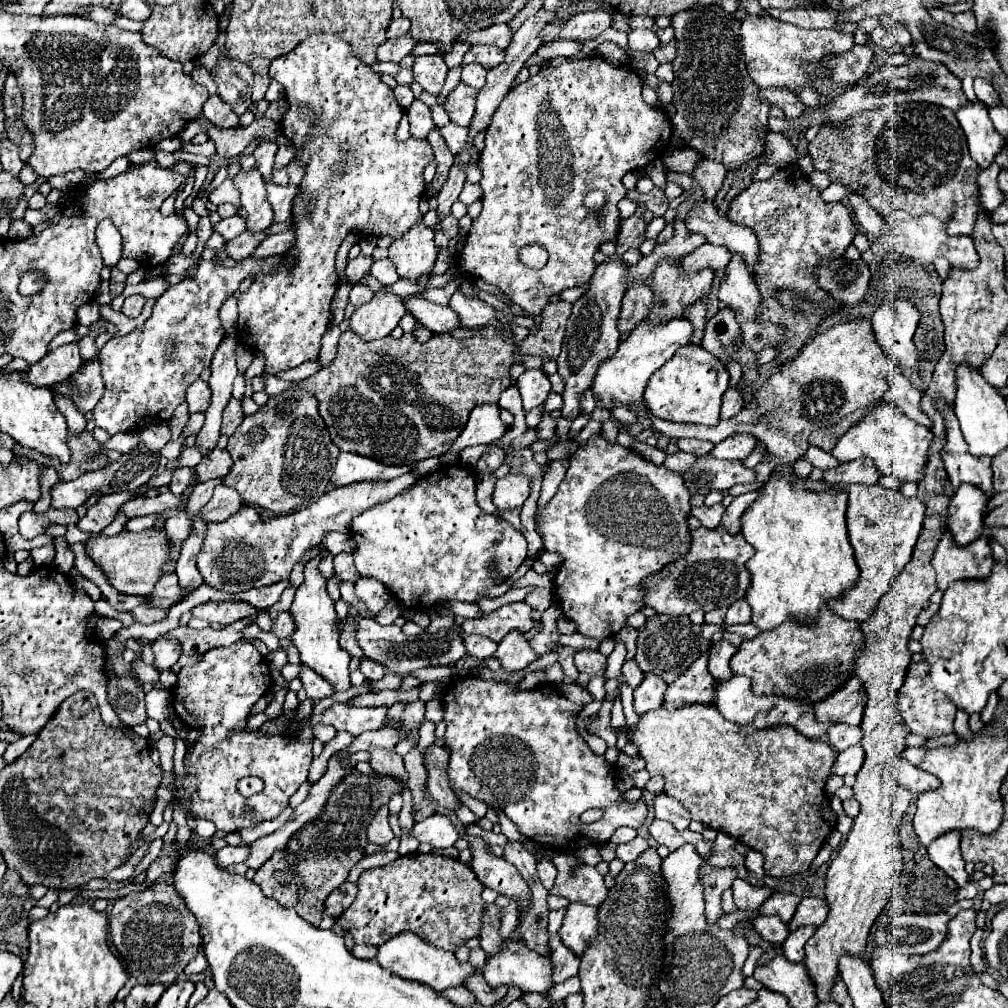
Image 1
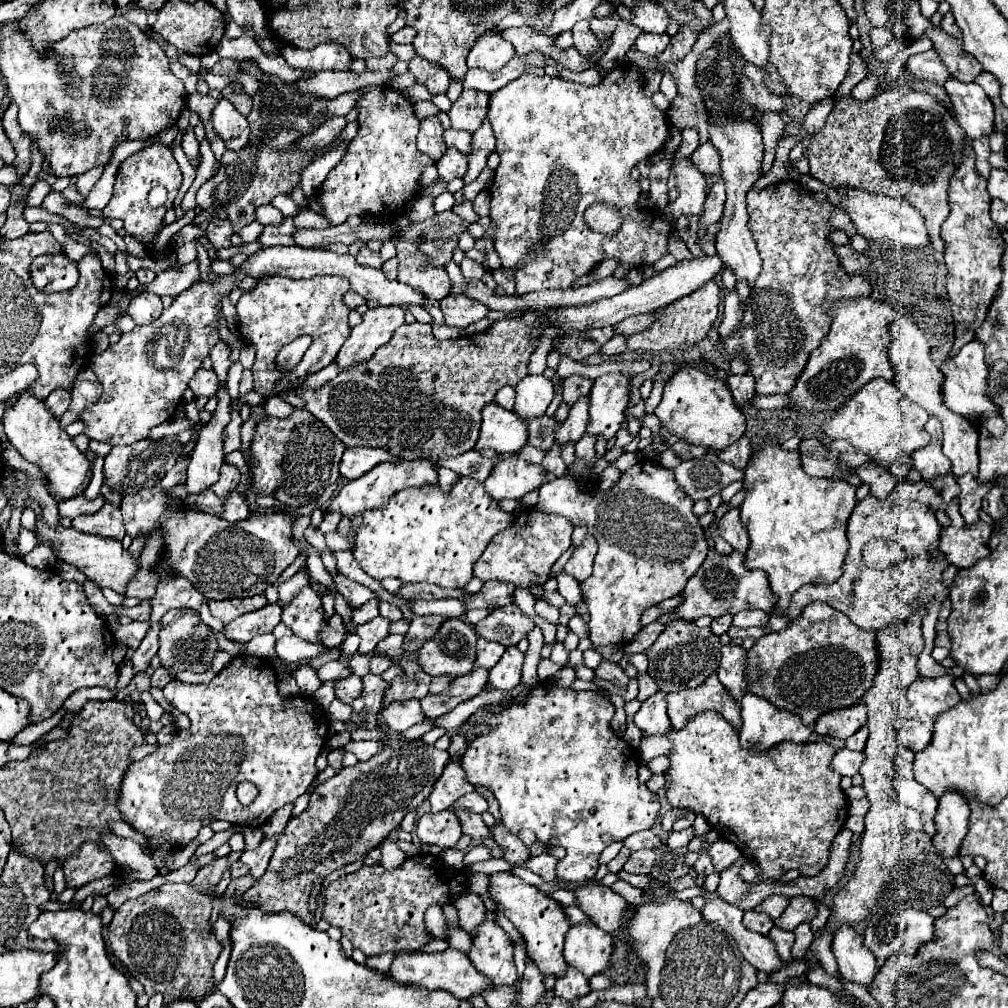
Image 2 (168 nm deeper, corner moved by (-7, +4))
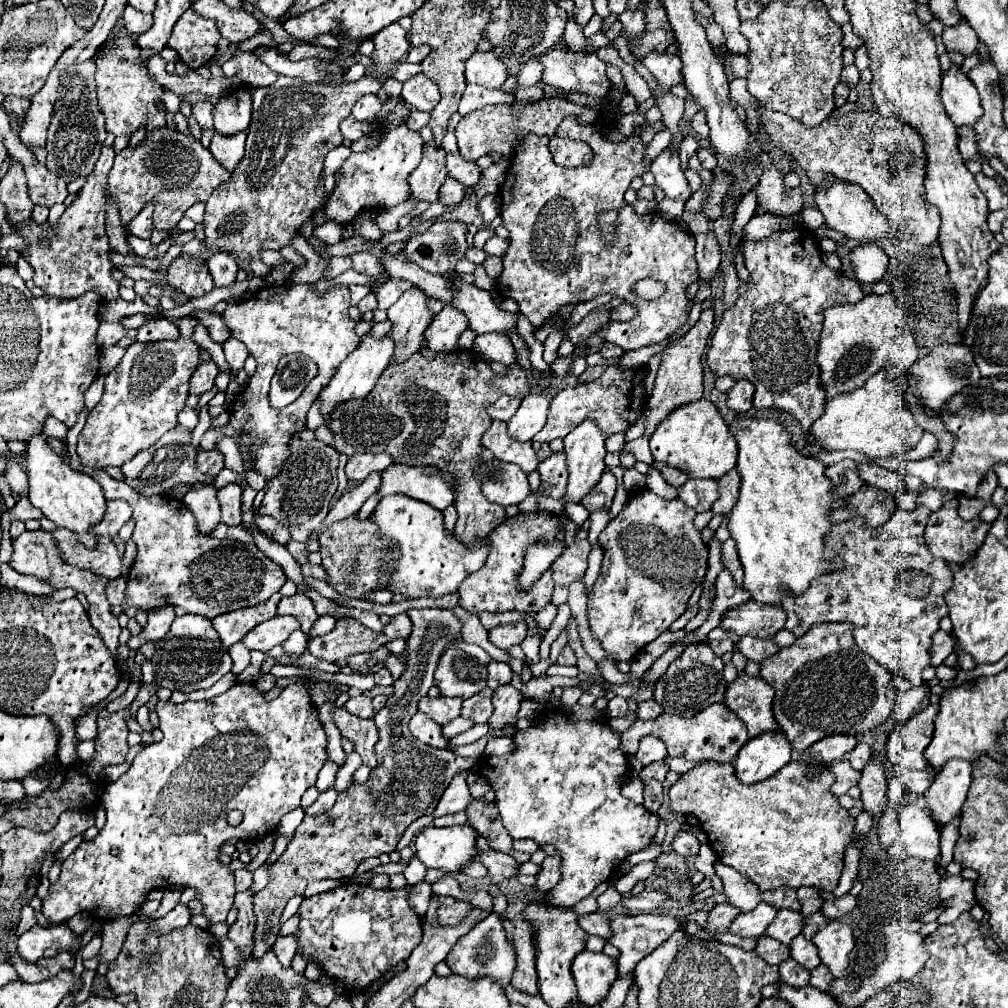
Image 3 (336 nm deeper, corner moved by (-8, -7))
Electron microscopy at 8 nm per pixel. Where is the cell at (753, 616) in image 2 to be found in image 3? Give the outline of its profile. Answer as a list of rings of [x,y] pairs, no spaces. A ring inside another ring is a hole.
[[[742,635],[736,647],[746,655],[746,659],[752,659],[756,663],[760,663],[768,655],[774,655],[780,649],[774,643],[774,639],[760,639],[760,637],[752,637],[752,635]]]

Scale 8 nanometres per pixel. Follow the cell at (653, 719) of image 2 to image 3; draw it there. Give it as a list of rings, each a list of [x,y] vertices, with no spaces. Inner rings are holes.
[[[644,735],[640,739],[640,747],[638,747],[638,753],[634,757],[638,761],[642,761],[642,765],[662,761],[666,757],[666,745],[664,745],[662,739],[658,739],[654,735]]]

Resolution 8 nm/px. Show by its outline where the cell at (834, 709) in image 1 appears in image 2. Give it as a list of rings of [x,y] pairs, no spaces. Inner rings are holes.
[[[859,702],[851,708],[823,714],[815,722],[815,734],[845,740],[851,734],[855,734],[861,726],[865,726],[865,722],[867,722],[867,708],[863,702]]]

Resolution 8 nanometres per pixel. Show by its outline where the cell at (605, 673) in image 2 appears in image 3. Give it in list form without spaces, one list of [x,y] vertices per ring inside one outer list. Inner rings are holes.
[[[616,695],[614,699],[610,699],[610,701],[608,701],[608,707],[606,707],[606,711],[608,711],[608,717],[626,715],[626,713],[628,713],[628,705],[626,705],[626,699]]]

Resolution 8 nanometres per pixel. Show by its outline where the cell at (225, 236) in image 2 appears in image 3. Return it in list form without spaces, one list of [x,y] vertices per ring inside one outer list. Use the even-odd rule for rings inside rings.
[[[218,253],[214,255],[210,261],[208,261],[208,269],[214,277],[214,285],[216,287],[222,287],[222,285],[232,285],[234,279],[236,279],[236,271],[238,271],[238,265],[236,261],[226,261],[228,257]]]

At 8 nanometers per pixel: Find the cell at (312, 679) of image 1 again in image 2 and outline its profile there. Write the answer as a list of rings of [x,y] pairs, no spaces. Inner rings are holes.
[[[351,674],[349,678],[339,680],[337,686],[335,686],[337,698],[339,698],[341,702],[345,702],[345,704],[351,704],[355,698],[361,696],[361,692],[363,692],[363,682],[361,682],[361,678],[355,676],[355,674]]]

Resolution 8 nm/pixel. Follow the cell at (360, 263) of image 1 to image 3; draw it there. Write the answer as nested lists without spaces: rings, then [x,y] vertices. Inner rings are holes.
[[[362,251],[362,253],[354,253],[352,255],[352,261],[354,261],[354,269],[358,273],[364,273],[364,275],[370,275],[370,277],[376,277],[378,279],[378,285],[374,285],[372,289],[378,289],[386,279],[380,279],[380,275],[384,273],[384,269],[380,267],[376,255],[368,253],[368,251]]]

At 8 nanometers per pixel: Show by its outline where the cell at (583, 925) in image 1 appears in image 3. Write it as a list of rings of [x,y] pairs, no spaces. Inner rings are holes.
[[[584,949],[572,961],[572,975],[578,987],[578,999],[586,1005],[600,1003],[616,981],[616,961],[604,953]]]

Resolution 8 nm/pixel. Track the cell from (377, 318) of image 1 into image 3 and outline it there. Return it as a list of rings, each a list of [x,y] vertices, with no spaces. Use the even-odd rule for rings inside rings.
[[[368,331],[368,333],[362,337],[360,345],[342,361],[342,365],[338,367],[336,375],[332,377],[332,381],[330,381],[330,383],[322,389],[322,393],[320,393],[322,415],[324,415],[324,423],[326,423],[326,425],[328,425],[328,415],[330,415],[330,411],[332,411],[340,401],[366,397],[366,395],[372,391],[376,379],[384,373],[384,369],[388,367],[388,361],[390,361],[392,355],[394,355],[394,339],[392,339],[392,337],[384,335],[384,337],[376,339],[376,337],[372,335],[372,331]]]

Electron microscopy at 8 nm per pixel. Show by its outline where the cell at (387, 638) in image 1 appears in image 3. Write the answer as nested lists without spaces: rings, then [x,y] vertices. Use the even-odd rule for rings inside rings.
[[[450,645],[440,657],[434,673],[434,685],[444,697],[468,699],[486,687],[486,677],[486,665]]]

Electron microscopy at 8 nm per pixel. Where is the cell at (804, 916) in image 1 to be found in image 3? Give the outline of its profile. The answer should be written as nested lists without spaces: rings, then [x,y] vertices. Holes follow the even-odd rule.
[[[782,909],[782,911],[778,911],[772,925],[768,925],[764,935],[770,935],[770,937],[778,939],[780,943],[790,945],[792,939],[802,933],[802,929],[804,929],[804,915],[800,911]]]

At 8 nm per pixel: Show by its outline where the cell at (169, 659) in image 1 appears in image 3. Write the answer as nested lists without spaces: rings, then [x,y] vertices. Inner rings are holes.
[[[184,615],[176,617],[170,625],[170,631],[156,641],[156,651],[152,655],[152,665],[156,673],[156,683],[170,691],[192,693],[198,689],[212,687],[218,679],[222,679],[230,667],[232,659],[228,649],[222,645],[216,629],[212,627],[210,619],[200,615]]]

